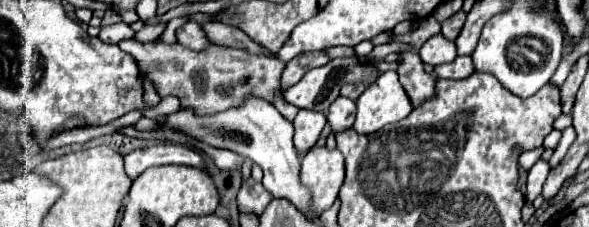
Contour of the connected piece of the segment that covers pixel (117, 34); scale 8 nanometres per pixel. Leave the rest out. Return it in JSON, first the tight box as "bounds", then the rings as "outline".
{"bounds":[98,21,134,43],"outline":[[[124,21],[120,23],[114,23],[114,25],[106,25],[102,27],[100,35],[98,35],[104,43],[118,43],[122,39],[132,39],[134,37],[134,31],[130,25],[126,25]]]}

